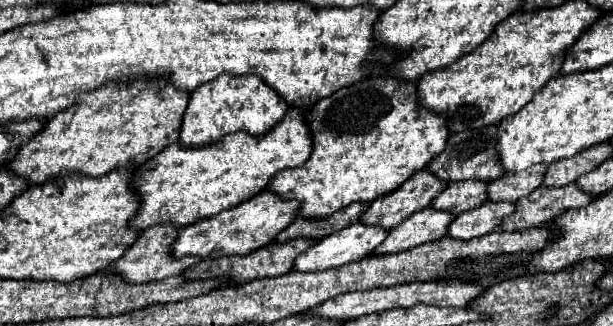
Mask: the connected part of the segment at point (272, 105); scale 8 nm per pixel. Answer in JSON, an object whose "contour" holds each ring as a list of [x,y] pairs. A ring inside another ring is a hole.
{"contour":[[[220,75],[190,93],[188,107],[182,117],[180,141],[186,147],[204,147],[218,141],[226,133],[246,131],[250,135],[268,133],[286,115],[288,103],[256,75]]]}

